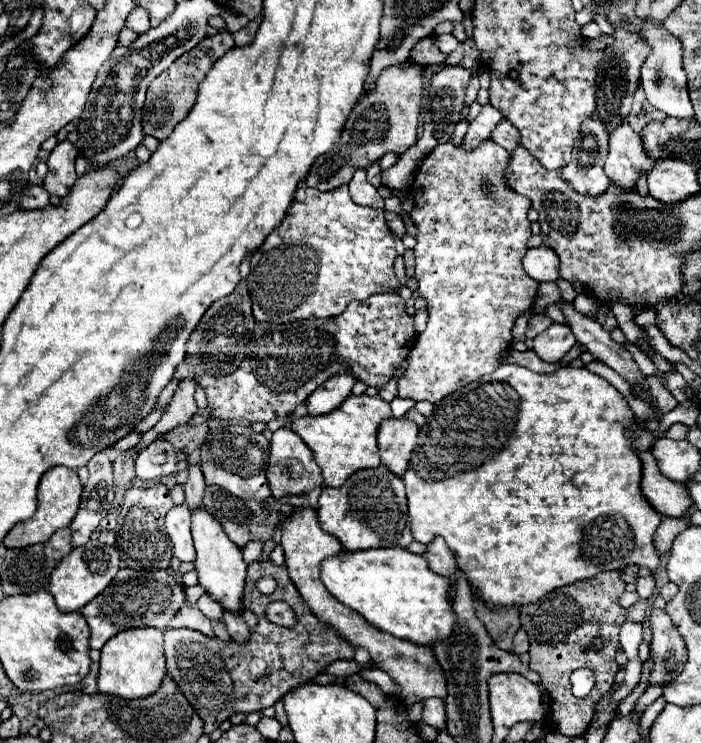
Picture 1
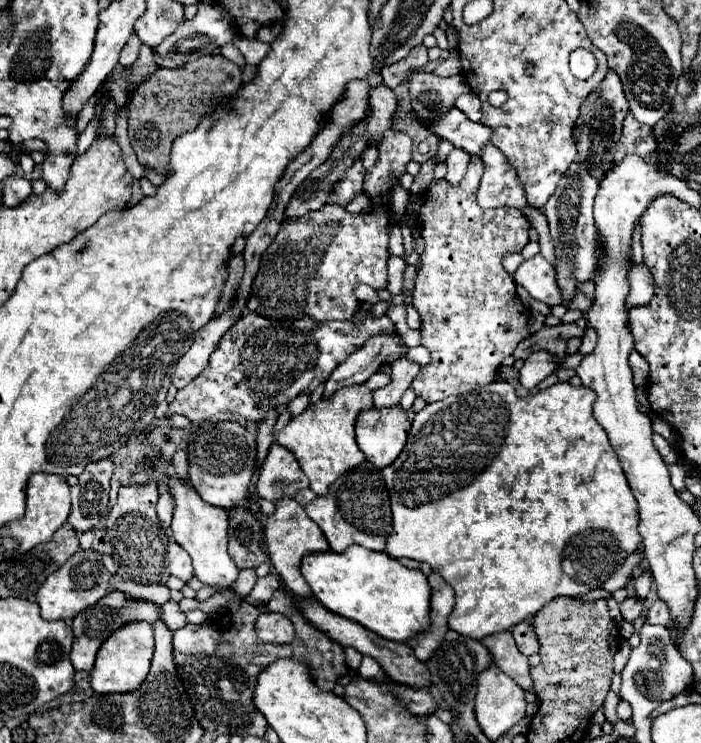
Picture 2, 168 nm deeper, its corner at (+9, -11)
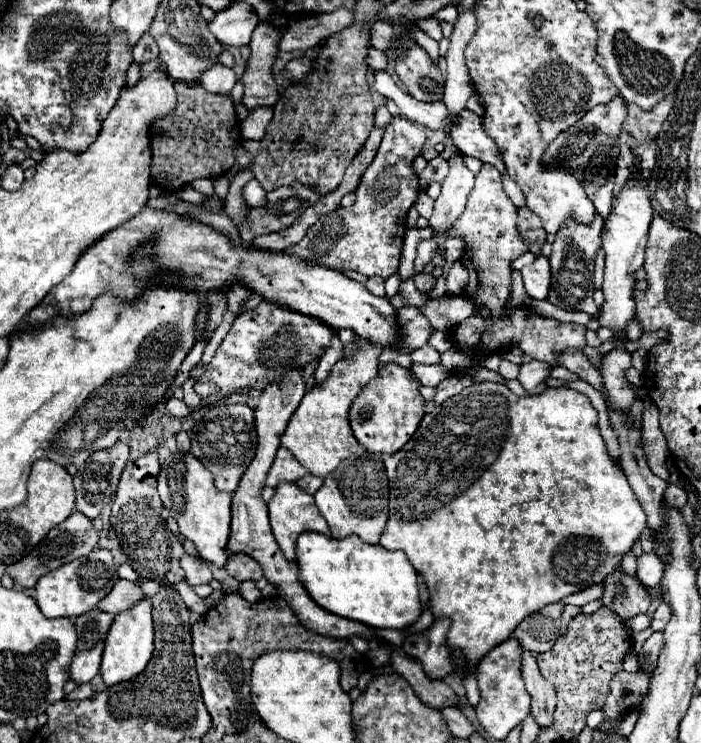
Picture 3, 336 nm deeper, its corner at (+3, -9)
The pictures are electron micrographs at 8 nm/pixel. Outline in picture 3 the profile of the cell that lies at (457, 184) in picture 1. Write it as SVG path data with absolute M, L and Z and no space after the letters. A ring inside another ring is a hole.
M483 163L475 177L475 187L467 199L463 215L445 231L437 235L437 247L443 257L447 257L445 243L451 237L461 237L465 241L461 263L467 267L470 278L465 285L467 301L475 305L475 313L453 327L451 341L465 353L473 363L479 363L485 355L495 353L497 347L519 347L533 359L547 361L551 367L557 365L557 353L563 349L583 349L585 347L585 327L577 323L561 323L557 319L547 319L537 315L529 307L511 307L511 273L513 261L529 251L529 243L523 239L517 227L517 207L503 191L503 181L497 169ZM481 309L489 311L489 317L481 315Z

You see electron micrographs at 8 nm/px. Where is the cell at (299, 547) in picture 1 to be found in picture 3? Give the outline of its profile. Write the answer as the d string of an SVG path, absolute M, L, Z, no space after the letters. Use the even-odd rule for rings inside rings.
M281 483L275 489L275 497L269 501L269 517L271 517L271 527L273 527L273 535L285 555L285 559L295 561L295 545L297 545L297 537L305 531L317 531L323 533L327 537L331 537L327 521L321 517L313 495L301 491L295 483Z

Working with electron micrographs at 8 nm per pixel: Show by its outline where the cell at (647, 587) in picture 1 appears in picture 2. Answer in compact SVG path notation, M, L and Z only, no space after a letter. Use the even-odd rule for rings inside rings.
M643 571L639 577L633 579L633 585L635 585L635 589L637 589L637 597L639 597L639 599L645 599L645 595L649 593L651 583L653 583L653 579L651 579L651 573L649 573L649 571Z

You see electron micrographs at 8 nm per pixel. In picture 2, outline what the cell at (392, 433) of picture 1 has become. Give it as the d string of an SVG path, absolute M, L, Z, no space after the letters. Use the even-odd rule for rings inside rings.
M393 405L393 407L371 407L371 409L365 409L361 411L361 415L357 415L357 421L355 421L355 439L357 439L357 445L359 449L365 453L365 457L377 465L377 467L387 467L389 463L393 463L393 459L401 453L405 441L407 441L407 435L409 435L409 429L411 429L411 421L405 413L405 409L401 405Z

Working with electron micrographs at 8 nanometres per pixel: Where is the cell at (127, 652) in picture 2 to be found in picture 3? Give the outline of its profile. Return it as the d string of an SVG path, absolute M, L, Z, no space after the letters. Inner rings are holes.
M145 599L137 603L129 613L115 615L115 621L105 639L105 651L101 661L101 677L105 685L131 681L147 667L151 655L153 655L153 619L151 619L151 603Z

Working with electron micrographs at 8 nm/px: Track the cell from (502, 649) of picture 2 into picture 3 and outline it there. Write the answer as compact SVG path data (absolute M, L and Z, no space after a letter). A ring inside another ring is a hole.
M525 649L521 655L521 675L531 695L531 715L541 727L551 725L555 709L555 689L547 679L543 679L537 667L537 659Z

